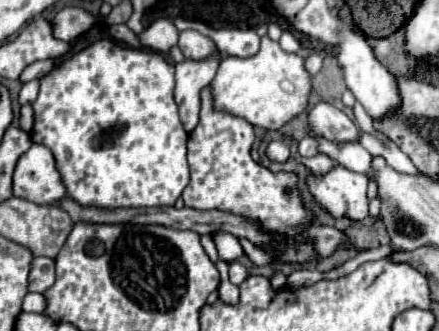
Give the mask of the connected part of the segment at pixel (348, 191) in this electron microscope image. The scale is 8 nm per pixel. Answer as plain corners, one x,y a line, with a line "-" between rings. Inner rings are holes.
336,166
324,178
308,174
308,186
316,202
322,204
332,216
348,216
350,220
364,220
368,216
366,196
368,176

